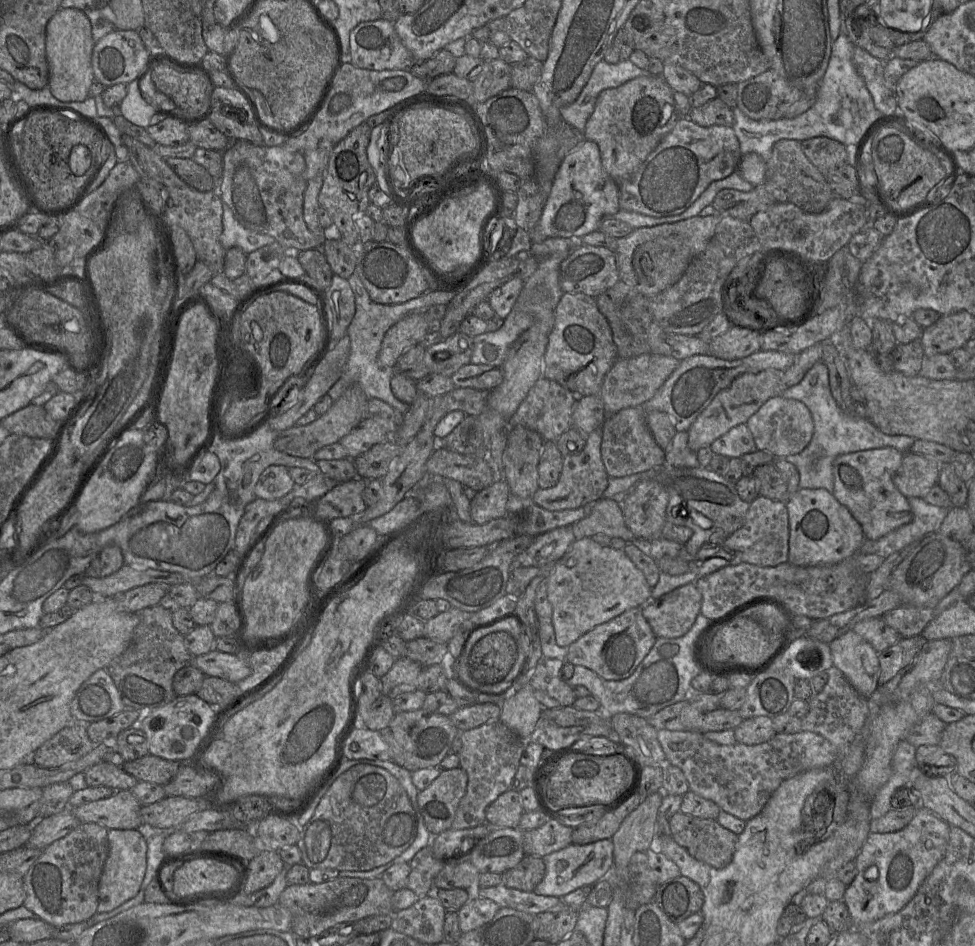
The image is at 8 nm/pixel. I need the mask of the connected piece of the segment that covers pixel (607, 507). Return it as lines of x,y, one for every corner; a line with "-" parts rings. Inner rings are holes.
601,498
589,507
586,517
571,526
576,540
605,534
632,543
635,536
626,526
621,506
612,499

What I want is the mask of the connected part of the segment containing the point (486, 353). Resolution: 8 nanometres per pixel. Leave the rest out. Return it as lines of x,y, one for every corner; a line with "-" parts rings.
515,303
498,330
494,332
487,331
473,337
470,364
485,364
501,368
505,362
509,347
532,324
533,317
522,311

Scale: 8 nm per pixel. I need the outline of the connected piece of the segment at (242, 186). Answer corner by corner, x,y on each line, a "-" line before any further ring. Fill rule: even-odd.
246,140
231,141
222,152
223,173
219,179
218,192
223,204
229,206
234,217
247,229
268,234
275,238
288,252
299,253
308,249
321,248
330,231
311,232
303,217
304,191
307,181
303,178
305,159
300,152
290,152
283,145
255,145

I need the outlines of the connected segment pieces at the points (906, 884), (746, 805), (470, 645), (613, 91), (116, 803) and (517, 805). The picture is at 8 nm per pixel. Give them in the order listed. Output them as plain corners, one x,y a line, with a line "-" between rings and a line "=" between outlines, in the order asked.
920,807
914,817
896,832
871,832
855,858
857,874
847,886
843,901
853,926
864,925
901,910
915,895
924,879
943,858
950,825
=
658,730
658,741
665,753
666,764
681,769
689,790
702,798
713,801
725,811
745,822
758,815
780,784
808,770
832,767
837,759
837,749
824,737
810,731
794,734
776,733
767,742
757,745
719,745
704,737
699,731
=
506,618
483,629
475,630
465,644
459,662
451,661
455,679
460,679
470,692
505,694
512,691
511,682
519,670
525,654
530,654
524,625
515,618
=
640,76
616,87
603,90
587,120
584,137
599,146
601,163
618,186
646,160
679,119
674,91
662,76
=
118,790
112,796
71,809
81,823
96,823
110,829
143,828
142,805
130,790
=
511,788
487,807
486,822
493,827
518,828
523,813
520,793

